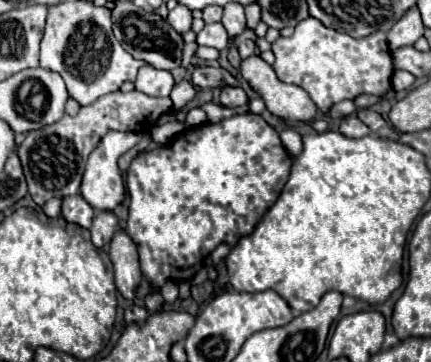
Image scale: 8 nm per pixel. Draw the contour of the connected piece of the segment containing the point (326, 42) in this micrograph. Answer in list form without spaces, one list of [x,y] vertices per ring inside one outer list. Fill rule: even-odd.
[[[304,19],[296,25],[292,37],[280,37],[272,43],[276,55],[274,71],[280,81],[302,87],[316,107],[326,113],[332,103],[354,99],[356,95],[386,95],[392,85],[392,57],[386,43],[386,33],[378,31],[364,39],[354,39],[346,33],[324,27],[316,19]]]

